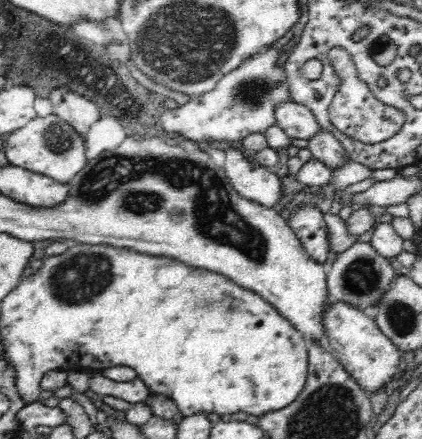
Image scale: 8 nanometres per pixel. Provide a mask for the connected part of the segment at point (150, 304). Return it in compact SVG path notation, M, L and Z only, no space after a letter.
M68 243L68 248L64 253L44 256L40 259L42 266L34 274L22 280L23 284L18 284L18 287L1 301L2 320L6 320L6 336L10 336L10 356L18 360L18 372L22 372L22 392L26 392L26 400L30 400L30 404L37 401L40 396L39 384L44 375L56 369L66 372L81 371L90 376L110 367L133 368L137 378L144 382L152 396L170 398L183 417L193 416L198 412L216 413L220 414L220 417L222 414L239 412L262 416L286 408L290 402L294 403L305 387L309 367L308 340L270 303L254 292L246 292L246 288L230 282L226 276L218 276L202 268L190 268L189 265L168 256L146 255L131 248L116 248L109 244Z

